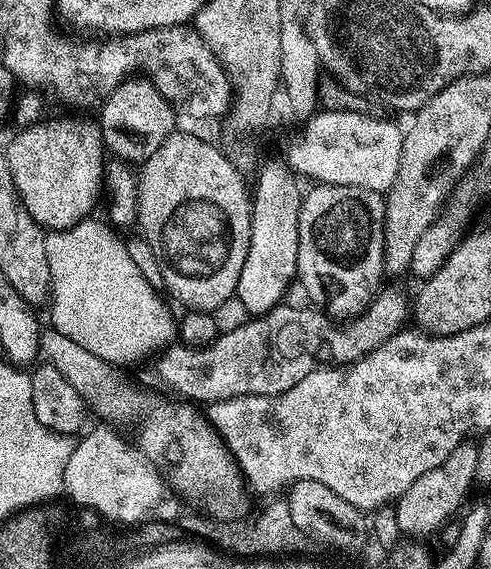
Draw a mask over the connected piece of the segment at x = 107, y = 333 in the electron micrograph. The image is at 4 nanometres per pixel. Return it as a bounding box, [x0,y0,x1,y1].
[44,217,178,365]

